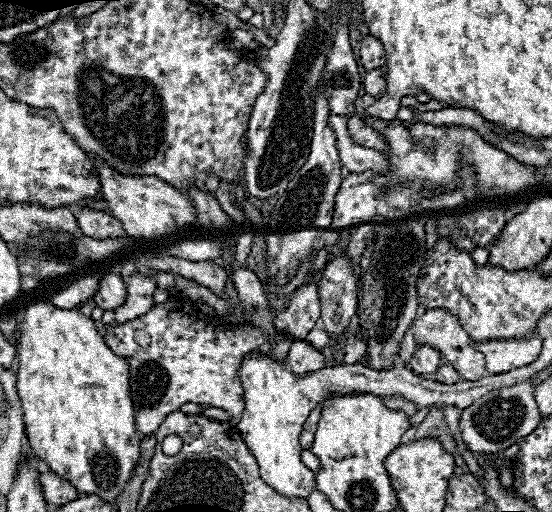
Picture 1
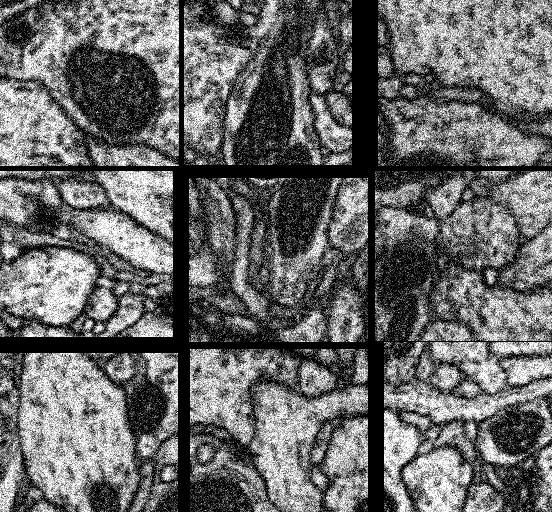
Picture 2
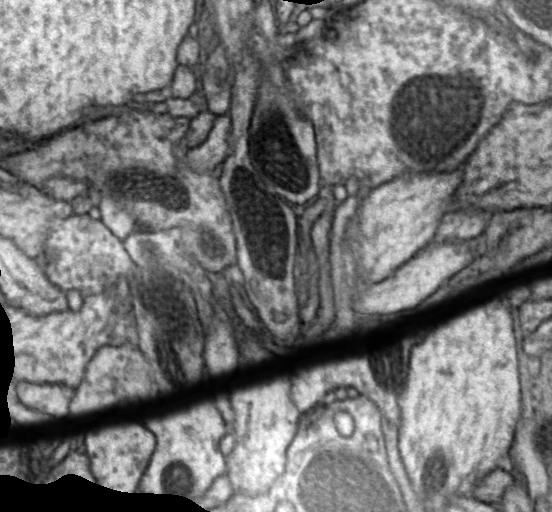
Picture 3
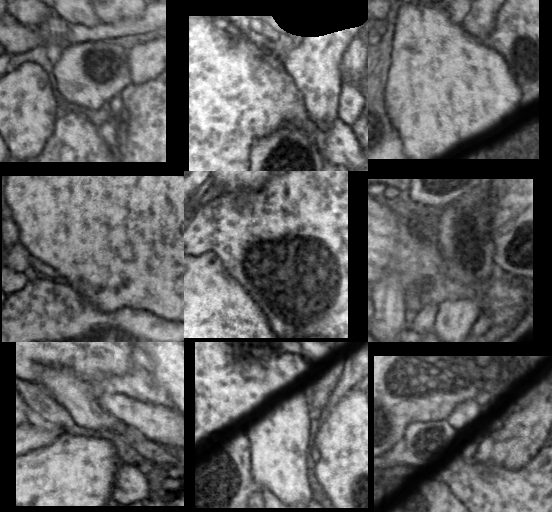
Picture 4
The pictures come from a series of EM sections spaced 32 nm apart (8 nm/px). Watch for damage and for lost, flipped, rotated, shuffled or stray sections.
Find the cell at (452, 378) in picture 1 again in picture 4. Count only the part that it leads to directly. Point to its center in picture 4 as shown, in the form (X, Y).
(57, 29)

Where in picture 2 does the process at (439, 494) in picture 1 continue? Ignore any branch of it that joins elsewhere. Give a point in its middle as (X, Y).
(437, 483)

